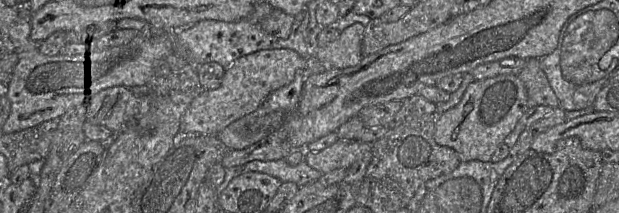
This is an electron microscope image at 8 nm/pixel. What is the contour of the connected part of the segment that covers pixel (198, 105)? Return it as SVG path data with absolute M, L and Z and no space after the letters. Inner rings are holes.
M269 49L245 55L226 69L217 89L194 96L184 114L181 135L218 135L236 120L253 113L275 90L290 84L298 70L306 71L307 59L291 49Z

